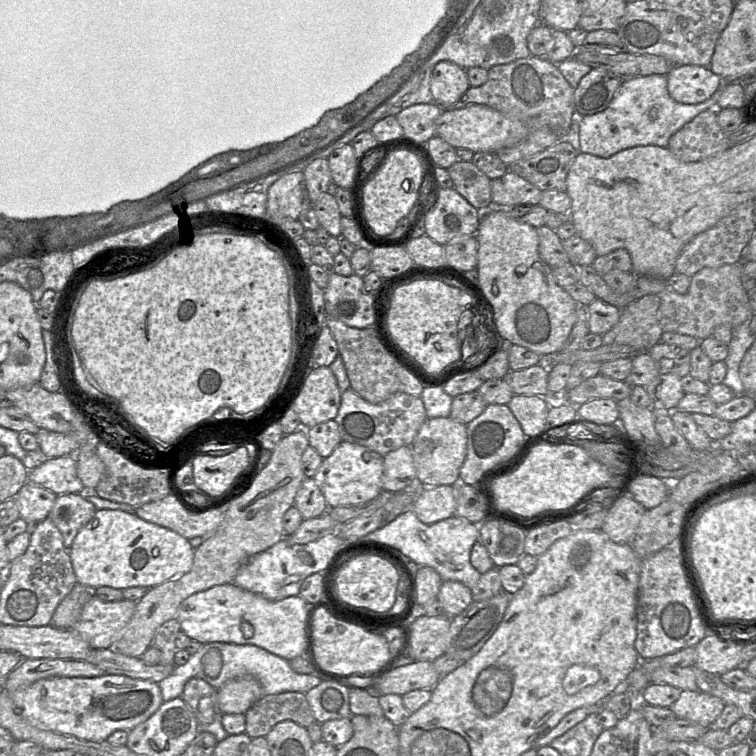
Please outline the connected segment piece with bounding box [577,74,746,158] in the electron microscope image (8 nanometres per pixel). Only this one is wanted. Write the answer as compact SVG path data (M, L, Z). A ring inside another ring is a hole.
M652 74L623 78L608 107L596 114L579 118L580 152L608 158L635 146L656 145L667 147L671 136L698 114L708 109L737 108L745 102L740 82L722 82L722 87L699 104L675 101L667 89L666 75Z

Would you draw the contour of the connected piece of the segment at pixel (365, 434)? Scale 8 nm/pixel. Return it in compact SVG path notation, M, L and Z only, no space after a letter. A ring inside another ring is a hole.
M351 387L342 392L340 408L335 417L343 441L365 446L382 456L402 446L411 446L420 427L427 419L420 396L396 392L380 403L370 403Z

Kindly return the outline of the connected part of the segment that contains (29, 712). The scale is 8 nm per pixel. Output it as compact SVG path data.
M115 674L93 678L45 678L26 688L9 692L9 696L19 714L32 726L94 742L106 741L108 736L117 730L131 731L154 714L164 702L158 683Z

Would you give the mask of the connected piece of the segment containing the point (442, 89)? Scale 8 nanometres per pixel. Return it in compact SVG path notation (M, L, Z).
M450 61L436 64L431 77L431 93L435 103L442 108L451 108L469 88L466 69Z

